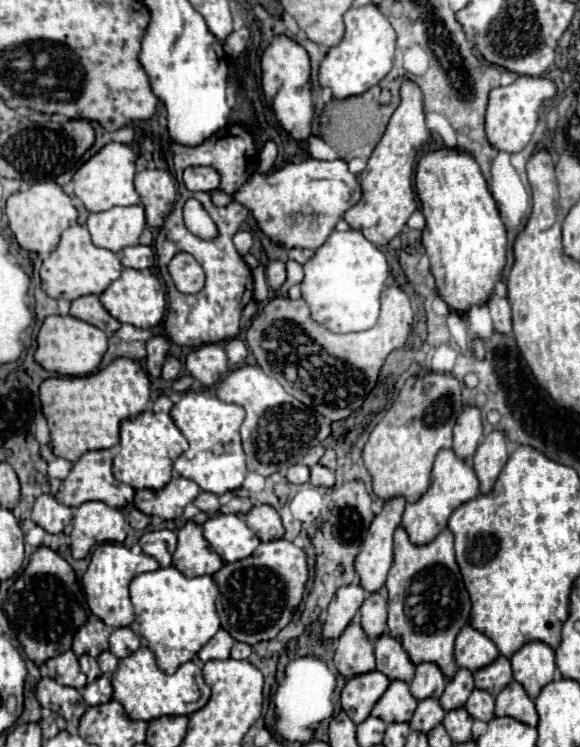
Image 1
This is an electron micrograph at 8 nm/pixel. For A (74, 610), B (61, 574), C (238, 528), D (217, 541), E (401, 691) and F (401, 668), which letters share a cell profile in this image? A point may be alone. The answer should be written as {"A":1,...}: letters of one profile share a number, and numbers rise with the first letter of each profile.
{"A":1,"B":1,"C":2,"D":2,"E":3,"F":4}

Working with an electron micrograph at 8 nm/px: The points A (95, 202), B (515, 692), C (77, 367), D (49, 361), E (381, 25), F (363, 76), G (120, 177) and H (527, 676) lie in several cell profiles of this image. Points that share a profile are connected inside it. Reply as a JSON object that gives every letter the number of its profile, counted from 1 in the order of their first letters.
{"A":1,"B":2,"C":3,"D":3,"E":4,"F":4,"G":1,"H":5}

